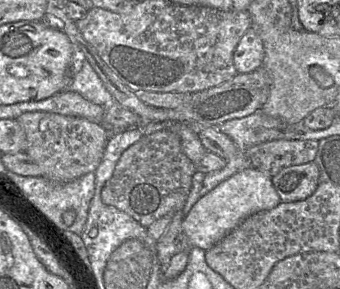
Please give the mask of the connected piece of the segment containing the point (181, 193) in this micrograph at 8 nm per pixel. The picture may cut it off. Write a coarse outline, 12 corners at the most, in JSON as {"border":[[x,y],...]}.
{"border":[[170,130],[122,153],[101,200],[148,228],[183,209],[196,165]]}

